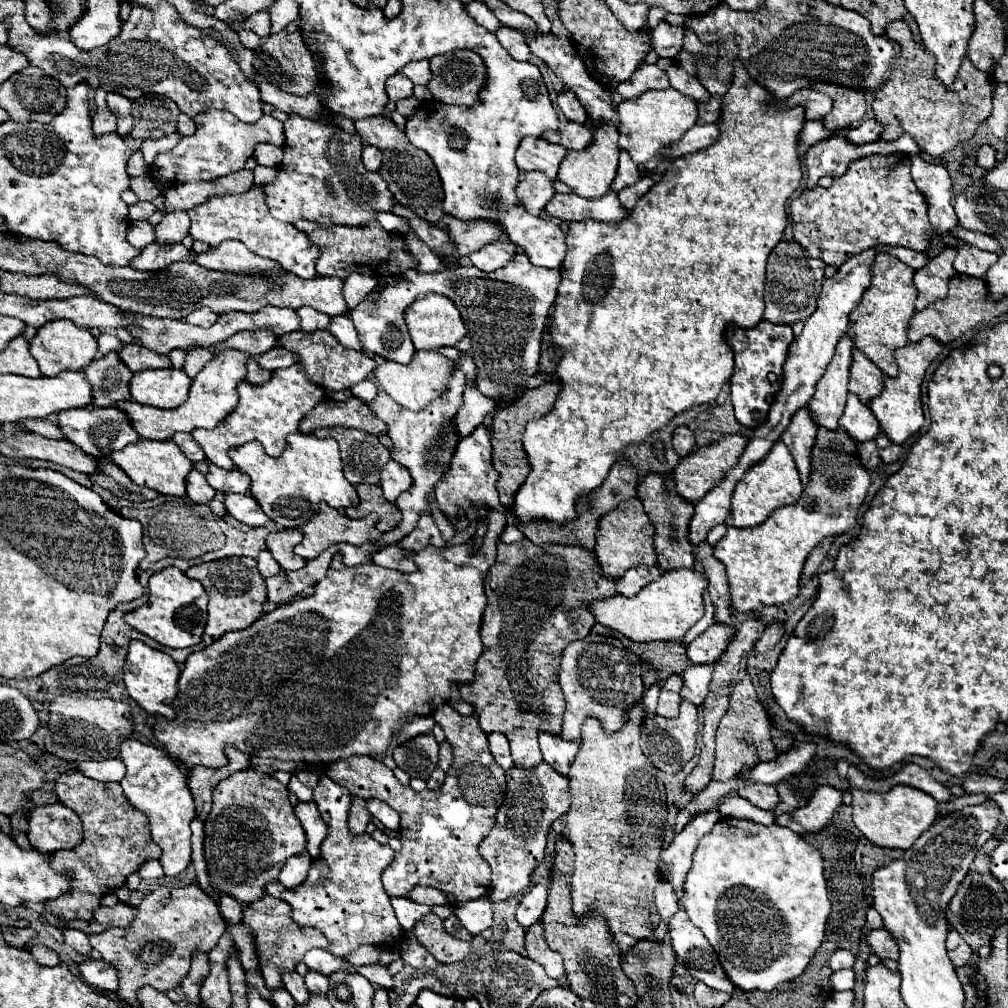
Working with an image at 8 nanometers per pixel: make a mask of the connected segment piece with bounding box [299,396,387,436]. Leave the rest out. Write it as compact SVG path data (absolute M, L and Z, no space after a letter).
M351 396L349 400L337 402L333 398L323 398L307 418L299 424L301 432L313 432L317 428L327 428L327 426L347 426L347 428L359 428L365 430L373 436L377 434L387 434L385 422L381 422L369 408L367 402L361 398Z

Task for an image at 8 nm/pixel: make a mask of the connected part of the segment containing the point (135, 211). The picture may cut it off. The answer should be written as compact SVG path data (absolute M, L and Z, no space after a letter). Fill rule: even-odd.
M137 202L129 206L129 218L131 220L147 220L157 208L151 202Z

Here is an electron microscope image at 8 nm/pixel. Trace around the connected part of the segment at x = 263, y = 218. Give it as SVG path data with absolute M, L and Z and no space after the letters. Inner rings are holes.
M255 186L249 192L239 196L211 198L209 202L189 210L189 216L191 216L189 232L195 240L205 240L211 246L221 244L223 240L239 240L251 252L279 262L287 272L293 272L299 278L317 276L315 272L317 246L313 246L309 238L305 238L305 234L295 230L291 224L275 220L269 214L269 208L265 206L265 192L261 190L261 186Z

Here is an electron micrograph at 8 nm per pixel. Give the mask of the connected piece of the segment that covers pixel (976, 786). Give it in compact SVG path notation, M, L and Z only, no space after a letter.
M969 774L961 788L967 792L967 794L995 794L995 792L1001 792L1005 788L1005 780L997 780L993 776L987 776L987 774Z

